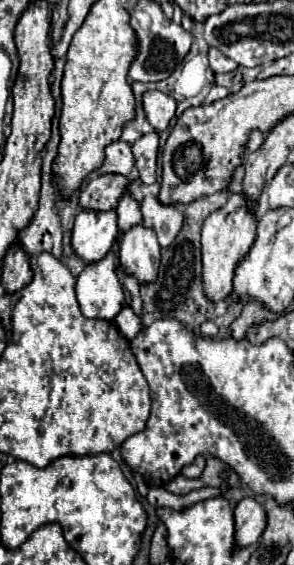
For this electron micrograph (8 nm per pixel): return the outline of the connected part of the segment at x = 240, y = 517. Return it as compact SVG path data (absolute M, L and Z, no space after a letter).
M244 498L236 508L234 508L234 540L236 548L250 548L254 546L260 536L262 528L266 528L266 512L264 508L252 500Z

